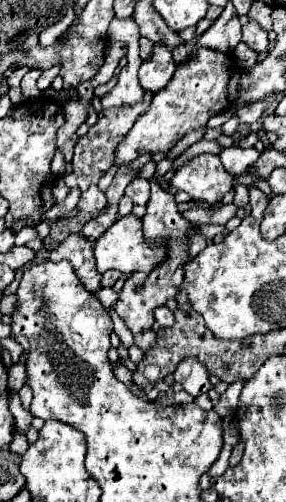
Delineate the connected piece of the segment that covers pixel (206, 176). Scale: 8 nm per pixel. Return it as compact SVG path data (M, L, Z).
M214 154L196 156L192 162L176 170L170 184L176 190L186 192L192 200L202 200L208 204L220 202L224 194L232 188L234 176L228 174Z

